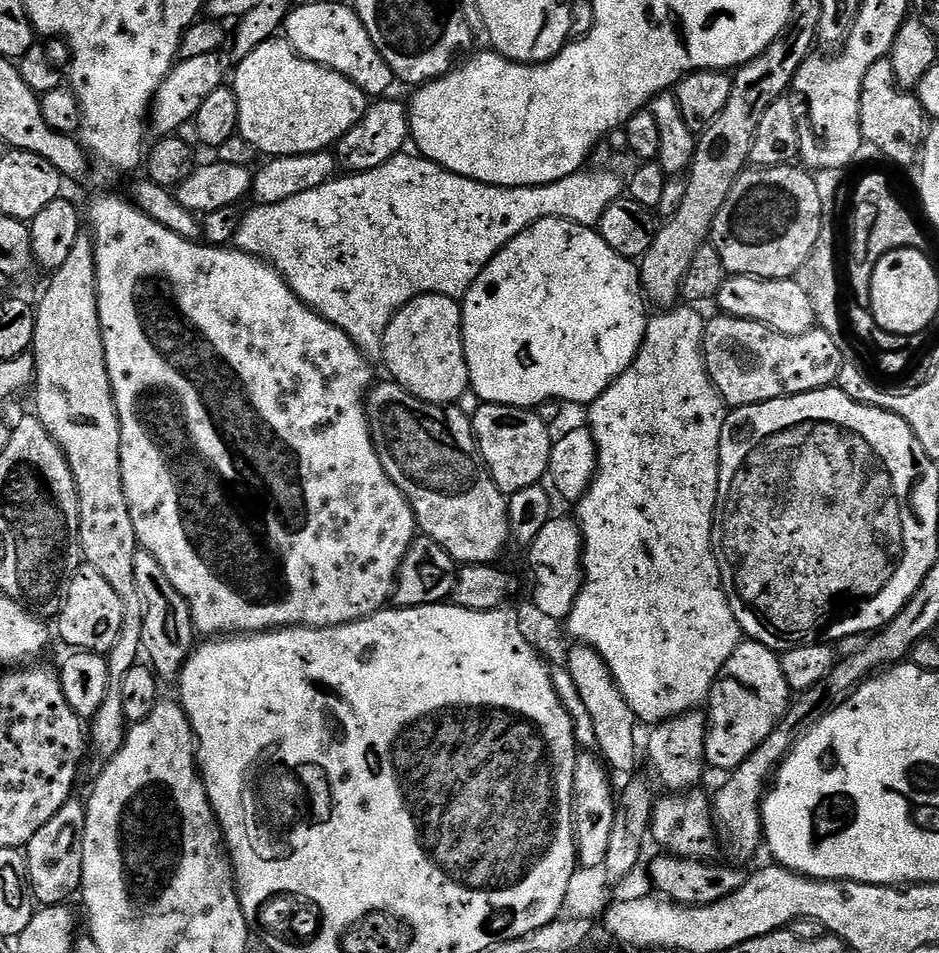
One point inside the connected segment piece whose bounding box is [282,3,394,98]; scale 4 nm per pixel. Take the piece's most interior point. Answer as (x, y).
(332, 35)

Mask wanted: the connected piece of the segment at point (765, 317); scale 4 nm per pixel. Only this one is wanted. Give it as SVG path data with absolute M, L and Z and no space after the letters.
M729 275L722 290L717 294L715 303L720 304L721 313L737 316L743 320L762 322L767 328L773 328L782 334L797 336L817 327L814 302L810 302L806 290L802 290L799 279L796 278L763 280L757 276Z

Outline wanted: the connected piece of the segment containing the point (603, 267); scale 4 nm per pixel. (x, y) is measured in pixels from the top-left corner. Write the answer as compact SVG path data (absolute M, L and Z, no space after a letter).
M542 218L538 222L534 222L526 230L522 230L518 233L518 235L515 236L513 240L508 243L508 245L506 245L505 248L492 259L491 262L487 264L487 266L485 266L482 270L482 274L478 274L478 278L470 286L468 293L462 297L462 315L464 318L464 357L468 363L468 383L471 391L473 393L476 391L477 394L481 396L479 399L486 404L505 404L511 408L526 408L529 410L540 406L536 404L546 403L547 400L554 400L553 402L576 402L584 405L592 404L600 397L600 395L602 395L603 392L606 391L607 388L609 388L611 384L615 382L616 379L618 379L619 376L621 376L622 373L627 370L628 367L632 365L634 358L639 354L640 347L644 341L644 335L648 329L648 321L650 319L650 312L647 312L647 310L644 309L644 304L646 305L646 297L640 287L639 267L637 267L633 261L627 260L622 254L618 254L614 250L610 250L610 246L606 246L606 242L602 239L602 237L600 237L599 231L597 231L596 228L587 228L578 222L570 222L569 220L563 220L562 218Z

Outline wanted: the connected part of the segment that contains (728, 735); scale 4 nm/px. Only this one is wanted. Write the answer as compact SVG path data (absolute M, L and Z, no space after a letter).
M745 639L734 650L734 654L730 654L708 697L705 761L711 767L713 764L723 770L731 770L746 762L750 754L754 754L754 750L758 750L758 746L770 738L770 734L784 719L793 696L786 682L786 674L782 674L780 656L757 640Z

